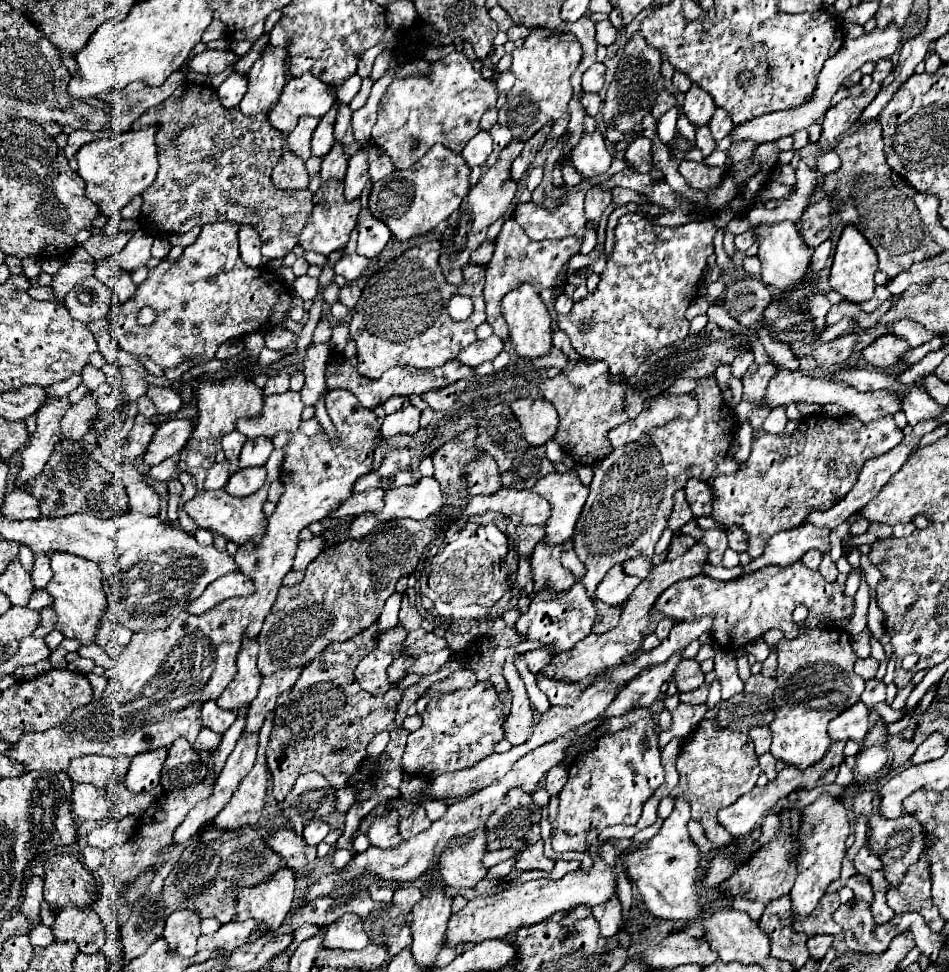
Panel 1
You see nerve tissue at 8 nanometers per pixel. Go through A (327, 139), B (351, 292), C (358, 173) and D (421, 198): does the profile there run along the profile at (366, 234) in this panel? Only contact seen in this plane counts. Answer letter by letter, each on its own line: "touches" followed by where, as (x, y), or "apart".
A: apart
B: apart
C: touches (363, 189)
D: touches (376, 216)

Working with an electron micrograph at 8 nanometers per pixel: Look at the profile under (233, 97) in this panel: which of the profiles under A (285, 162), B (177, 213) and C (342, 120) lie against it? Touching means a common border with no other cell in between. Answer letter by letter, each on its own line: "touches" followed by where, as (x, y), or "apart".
A: apart
B: touches (221, 102)
C: apart

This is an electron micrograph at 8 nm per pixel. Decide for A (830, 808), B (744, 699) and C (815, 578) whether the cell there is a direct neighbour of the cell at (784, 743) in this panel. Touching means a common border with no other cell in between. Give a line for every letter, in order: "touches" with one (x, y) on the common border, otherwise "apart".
A: apart
B: touches (772, 700)
C: touches (796, 622)

